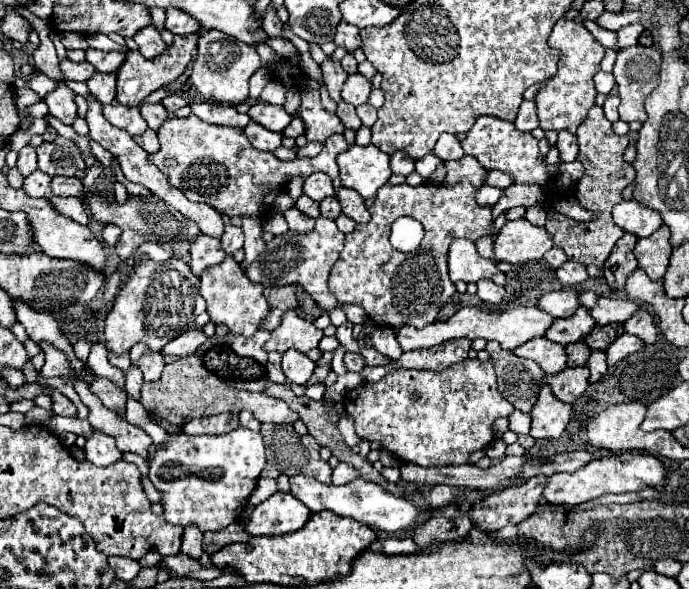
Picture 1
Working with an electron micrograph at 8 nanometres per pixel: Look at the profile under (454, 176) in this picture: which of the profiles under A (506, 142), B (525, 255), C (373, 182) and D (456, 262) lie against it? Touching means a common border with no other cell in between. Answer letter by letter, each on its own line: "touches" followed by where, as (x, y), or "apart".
A: touches (477, 160)
B: apart
C: apart
D: apart

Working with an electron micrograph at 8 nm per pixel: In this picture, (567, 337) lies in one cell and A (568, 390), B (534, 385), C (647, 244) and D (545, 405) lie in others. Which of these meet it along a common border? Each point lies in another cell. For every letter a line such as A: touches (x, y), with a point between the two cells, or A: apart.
A: apart
B: apart
C: apart
D: apart

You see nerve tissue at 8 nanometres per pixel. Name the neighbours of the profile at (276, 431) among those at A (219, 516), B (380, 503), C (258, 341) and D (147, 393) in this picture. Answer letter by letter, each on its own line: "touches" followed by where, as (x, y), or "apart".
A: touches (264, 447)
B: touches (321, 481)
C: apart
D: touches (276, 423)

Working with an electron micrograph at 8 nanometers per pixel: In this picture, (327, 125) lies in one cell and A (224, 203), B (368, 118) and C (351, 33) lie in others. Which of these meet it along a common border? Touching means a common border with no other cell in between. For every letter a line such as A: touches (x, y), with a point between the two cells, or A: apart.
A: touches (332, 134)
B: apart
C: apart

